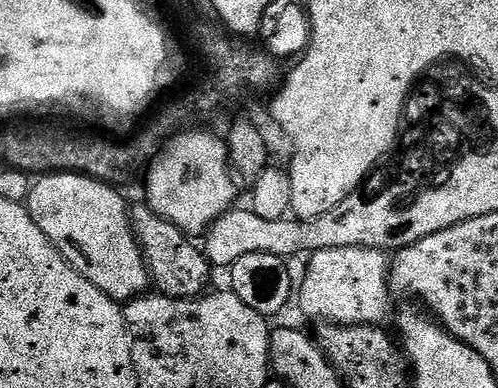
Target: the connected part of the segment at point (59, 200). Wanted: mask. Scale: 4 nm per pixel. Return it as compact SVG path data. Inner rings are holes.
M49 172L35 182L26 202L30 219L38 223L38 231L50 239L50 243L98 291L102 291L111 301L127 303L133 297L147 294L150 289L148 268L140 254L140 247L136 244L136 237L132 234L132 214L129 202L124 202L121 190L114 185L108 185L84 173L54 173Z

